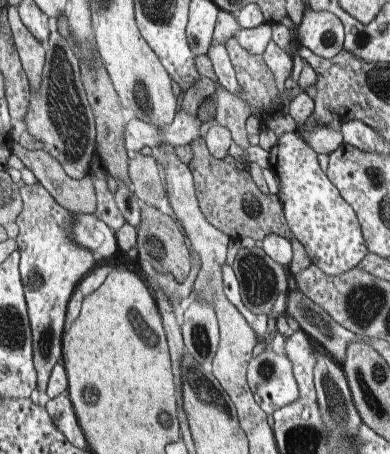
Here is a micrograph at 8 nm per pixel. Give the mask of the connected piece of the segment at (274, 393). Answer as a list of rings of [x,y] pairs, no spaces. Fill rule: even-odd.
[[[264,349],[259,356],[252,358],[247,378],[255,399],[268,414],[295,402],[299,397],[300,388],[297,388],[296,376],[293,376],[291,360],[276,354],[273,349]]]

